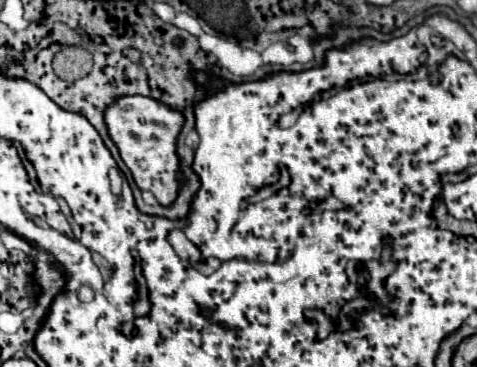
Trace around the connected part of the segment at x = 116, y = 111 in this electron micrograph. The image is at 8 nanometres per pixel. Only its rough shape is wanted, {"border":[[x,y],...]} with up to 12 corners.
{"border":[[123,96],[105,124],[135,184],[179,192],[185,116]]}

